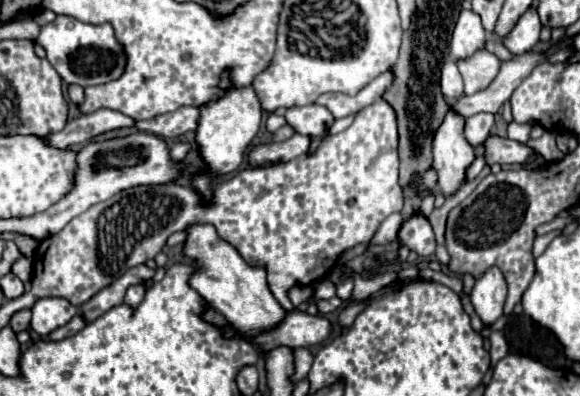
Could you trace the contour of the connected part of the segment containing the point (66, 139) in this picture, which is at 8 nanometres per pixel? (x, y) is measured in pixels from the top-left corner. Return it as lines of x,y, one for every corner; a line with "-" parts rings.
100,108
98,112
84,114
72,122
68,122
60,132
46,136
44,142
54,148
70,148
76,144
84,144
98,134
104,134
104,132
116,130
116,128
128,128
134,124
136,124
134,118
130,118
118,110

